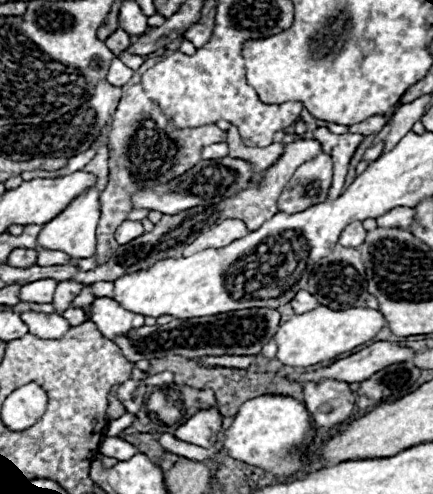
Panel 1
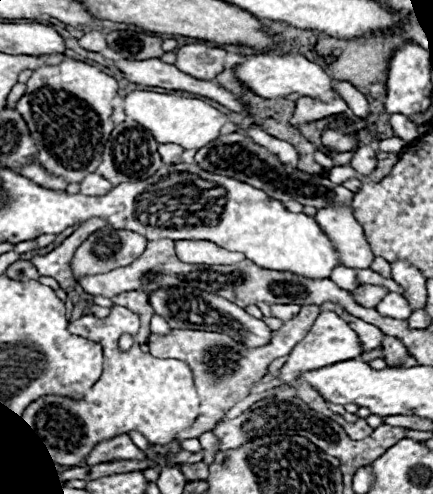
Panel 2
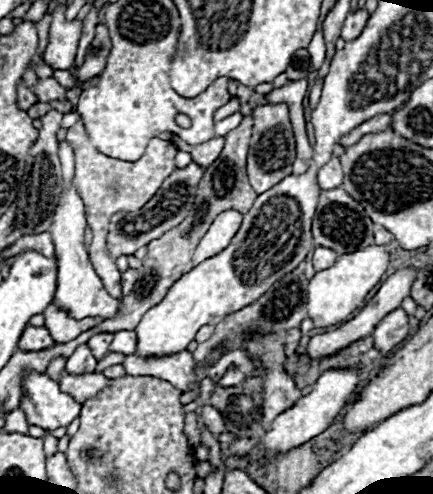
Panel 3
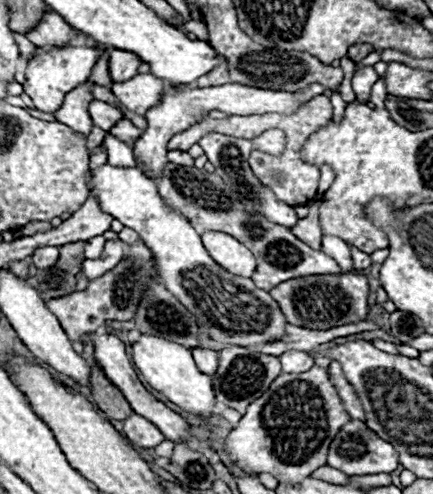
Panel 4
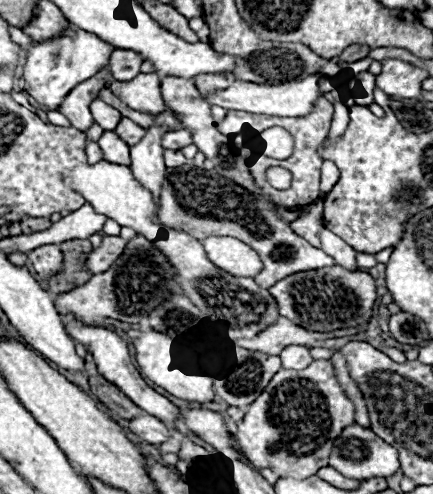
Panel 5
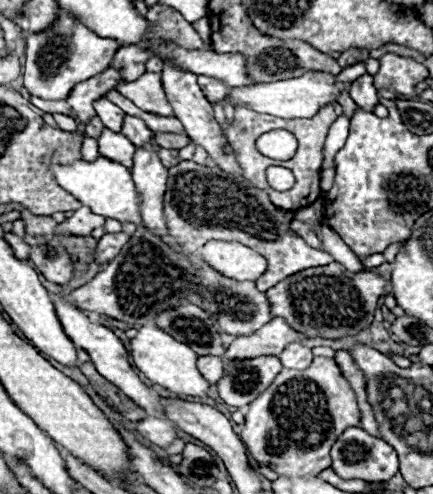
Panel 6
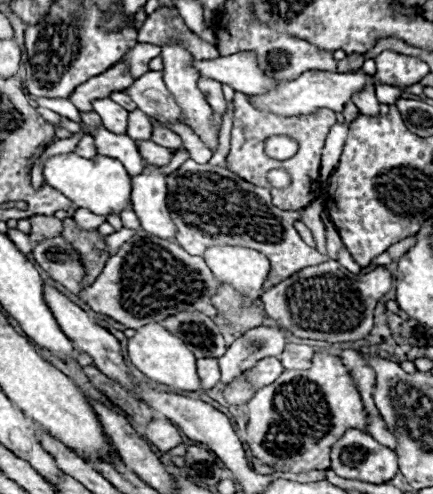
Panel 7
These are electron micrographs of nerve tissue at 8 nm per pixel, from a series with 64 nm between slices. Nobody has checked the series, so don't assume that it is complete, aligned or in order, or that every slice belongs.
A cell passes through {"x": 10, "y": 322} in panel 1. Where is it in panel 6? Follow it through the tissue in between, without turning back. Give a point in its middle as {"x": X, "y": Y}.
{"x": 69, "y": 52}

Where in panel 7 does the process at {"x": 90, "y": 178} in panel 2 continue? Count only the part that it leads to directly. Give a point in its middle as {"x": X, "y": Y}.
{"x": 297, "y": 357}

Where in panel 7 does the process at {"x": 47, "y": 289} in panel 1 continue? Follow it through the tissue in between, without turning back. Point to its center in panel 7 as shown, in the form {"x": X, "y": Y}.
{"x": 115, "y": 118}

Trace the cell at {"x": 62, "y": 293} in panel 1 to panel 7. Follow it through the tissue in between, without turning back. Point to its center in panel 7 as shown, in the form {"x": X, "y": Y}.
{"x": 139, "y": 125}

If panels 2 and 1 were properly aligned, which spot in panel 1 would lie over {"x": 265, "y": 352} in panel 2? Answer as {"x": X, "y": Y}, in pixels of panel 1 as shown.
{"x": 120, "y": 184}

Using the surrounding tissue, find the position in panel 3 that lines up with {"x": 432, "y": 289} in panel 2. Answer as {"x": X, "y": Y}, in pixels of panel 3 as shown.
{"x": 74, "y": 405}

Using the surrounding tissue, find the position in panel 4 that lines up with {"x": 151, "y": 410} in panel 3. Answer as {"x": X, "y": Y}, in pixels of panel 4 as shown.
{"x": 51, "y": 189}

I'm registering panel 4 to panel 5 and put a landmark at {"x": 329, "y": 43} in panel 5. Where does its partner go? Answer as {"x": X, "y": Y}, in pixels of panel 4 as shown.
{"x": 330, "y": 45}

